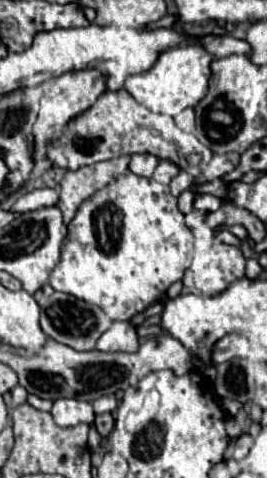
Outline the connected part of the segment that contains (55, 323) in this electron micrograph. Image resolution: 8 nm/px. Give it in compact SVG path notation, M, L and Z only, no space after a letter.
M53 292L47 304L41 308L41 330L47 334L47 338L53 338L73 350L93 350L99 336L109 326L111 326L111 320L105 316L105 312L99 306L91 306L71 294Z

